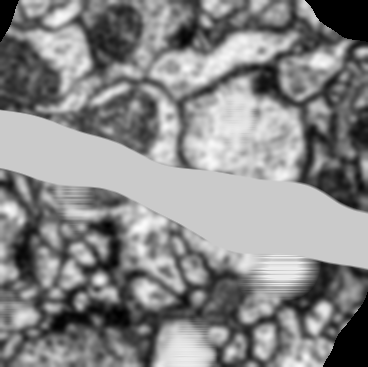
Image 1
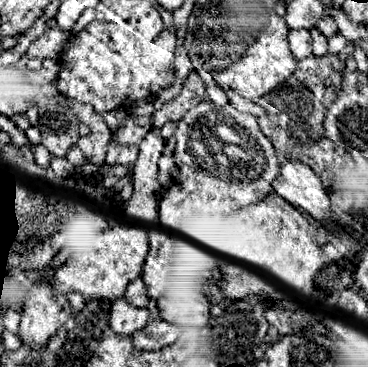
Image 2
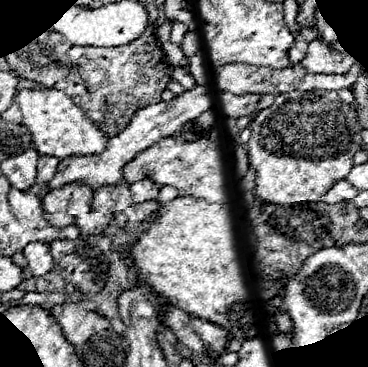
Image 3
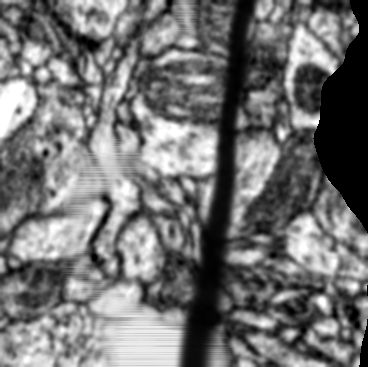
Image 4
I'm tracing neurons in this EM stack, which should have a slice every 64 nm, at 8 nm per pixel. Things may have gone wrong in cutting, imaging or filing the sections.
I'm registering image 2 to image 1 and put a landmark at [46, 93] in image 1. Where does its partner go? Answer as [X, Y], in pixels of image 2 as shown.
[211, 58]

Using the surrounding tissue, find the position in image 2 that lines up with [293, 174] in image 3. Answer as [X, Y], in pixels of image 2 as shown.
[256, 66]

